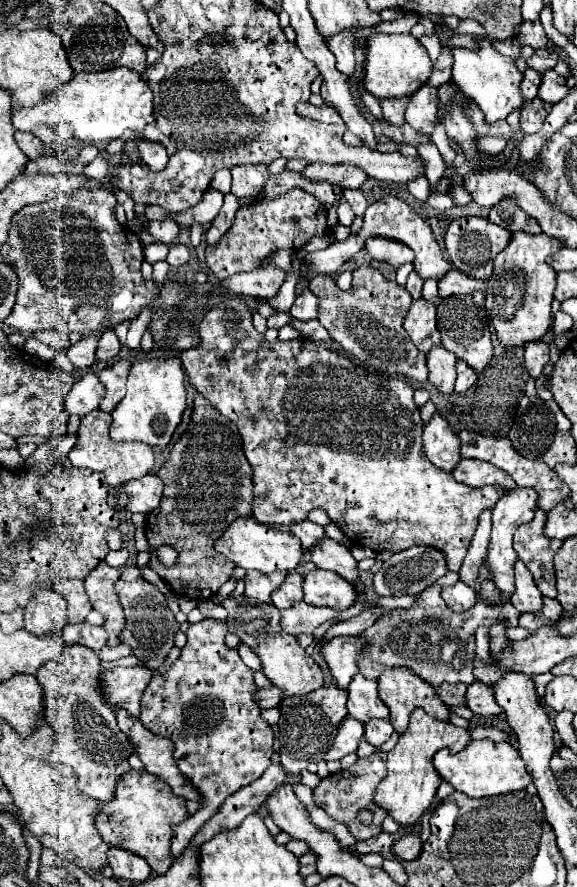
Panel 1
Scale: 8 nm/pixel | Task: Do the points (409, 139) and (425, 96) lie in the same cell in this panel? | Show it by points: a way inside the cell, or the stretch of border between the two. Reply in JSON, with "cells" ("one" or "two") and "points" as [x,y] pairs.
{"cells":"two","points":[[405,122],[408,122],[413,128],[415,128],[416,131],[423,132],[424,135],[429,135],[431,137]]}

